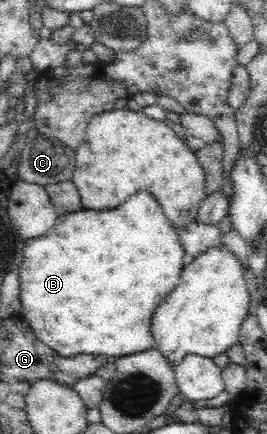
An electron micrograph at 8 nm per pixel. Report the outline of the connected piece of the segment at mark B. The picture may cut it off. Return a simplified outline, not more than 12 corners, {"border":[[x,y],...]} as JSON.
{"border":[[155,197],[24,241],[20,317],[62,358],[154,347],[184,267]]}

